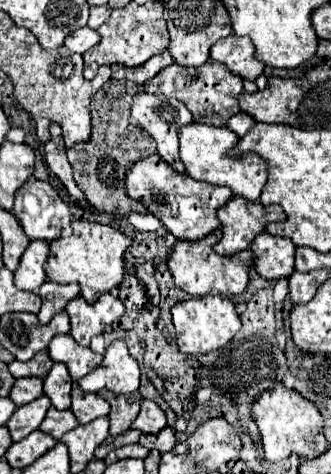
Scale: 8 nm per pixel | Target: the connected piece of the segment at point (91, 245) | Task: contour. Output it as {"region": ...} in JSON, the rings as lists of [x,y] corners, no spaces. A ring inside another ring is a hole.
{"region":[[[74,220],[72,234],[50,242],[50,258],[46,262],[46,276],[58,284],[78,282],[82,296],[88,304],[94,304],[102,294],[120,286],[124,278],[124,252],[132,246],[132,238],[114,230],[112,226]]]}

